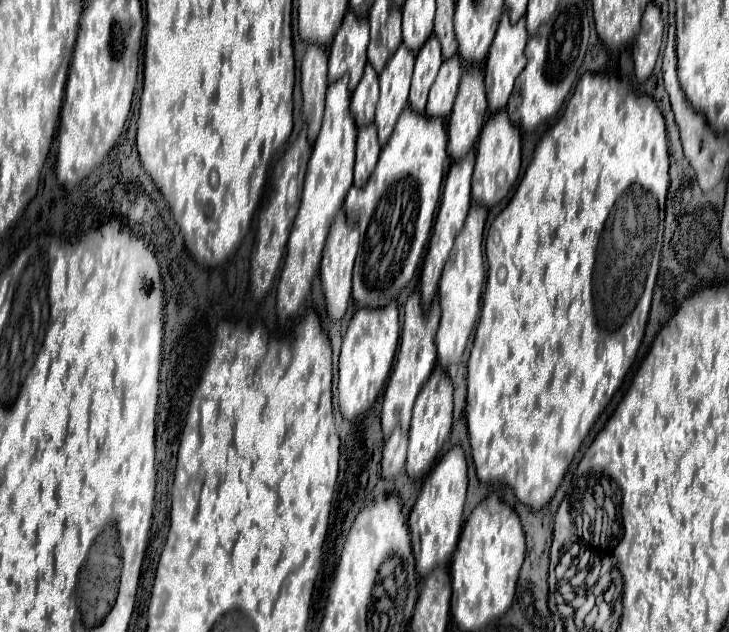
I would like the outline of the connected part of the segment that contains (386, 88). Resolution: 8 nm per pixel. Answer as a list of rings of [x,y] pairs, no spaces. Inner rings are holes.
[[[399,45],[379,75],[381,95],[377,101],[375,125],[379,131],[381,145],[387,143],[399,113],[407,107],[413,63],[415,63],[415,55],[405,45]]]

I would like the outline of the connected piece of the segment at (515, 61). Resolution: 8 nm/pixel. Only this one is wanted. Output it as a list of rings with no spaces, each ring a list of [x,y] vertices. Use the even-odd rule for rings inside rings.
[[[505,11],[501,15],[495,39],[491,43],[491,49],[489,49],[489,55],[487,55],[487,61],[485,61],[485,87],[487,87],[487,101],[489,101],[489,111],[491,113],[505,109],[507,99],[509,99],[511,89],[513,89],[513,83],[515,83],[517,75],[527,65],[527,59],[525,59],[525,53],[523,53],[525,45],[527,45],[527,39],[529,39],[529,33],[525,29],[525,17],[521,17],[517,23],[511,23],[509,11]]]

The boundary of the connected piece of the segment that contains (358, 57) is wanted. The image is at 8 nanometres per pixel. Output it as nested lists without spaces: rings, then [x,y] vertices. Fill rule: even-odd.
[[[349,9],[329,47],[329,81],[337,81],[339,77],[349,75],[349,89],[355,89],[367,63],[367,43],[369,43],[367,17],[355,15]]]

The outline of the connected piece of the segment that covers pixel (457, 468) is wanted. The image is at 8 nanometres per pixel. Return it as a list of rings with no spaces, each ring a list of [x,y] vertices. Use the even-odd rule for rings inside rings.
[[[453,445],[441,459],[437,459],[431,473],[423,479],[417,501],[409,513],[409,531],[419,575],[427,575],[431,569],[435,569],[435,565],[447,565],[451,561],[463,525],[465,493],[467,463],[461,445]]]

